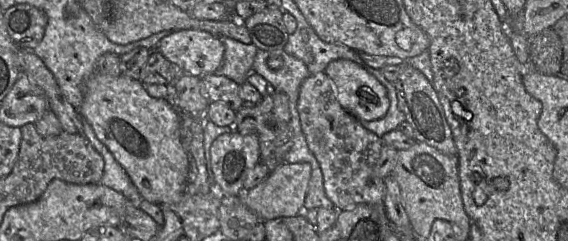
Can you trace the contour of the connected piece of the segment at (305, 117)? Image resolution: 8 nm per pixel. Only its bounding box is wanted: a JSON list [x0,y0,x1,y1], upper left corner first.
[297,72,384,210]

